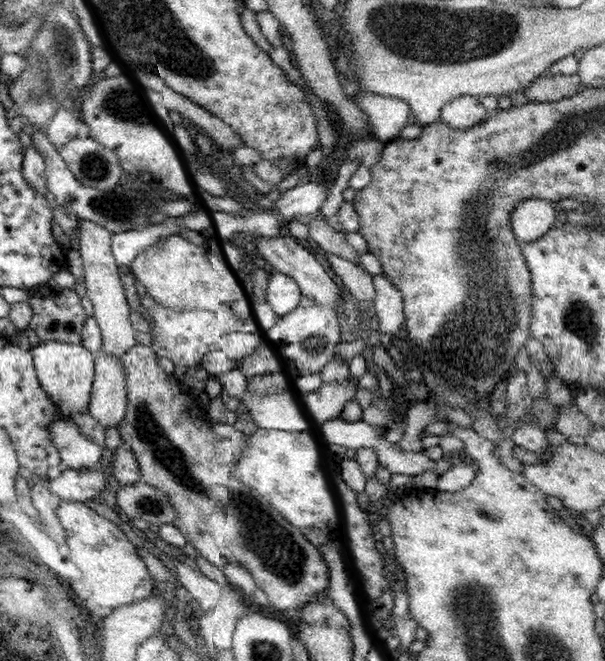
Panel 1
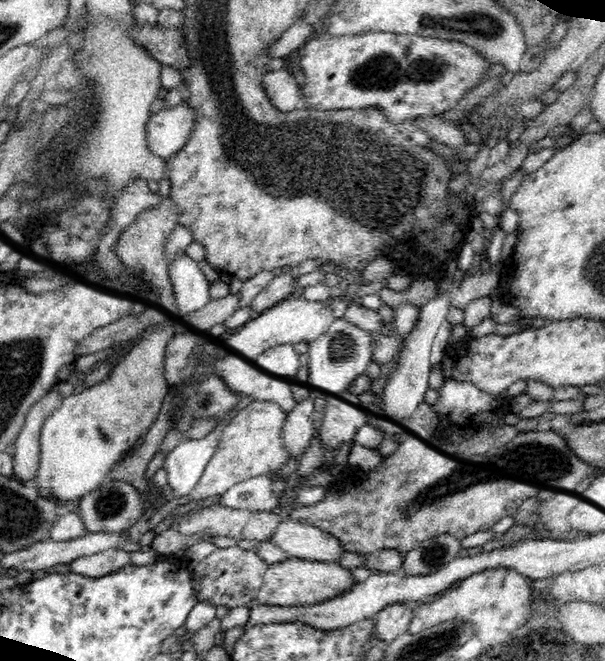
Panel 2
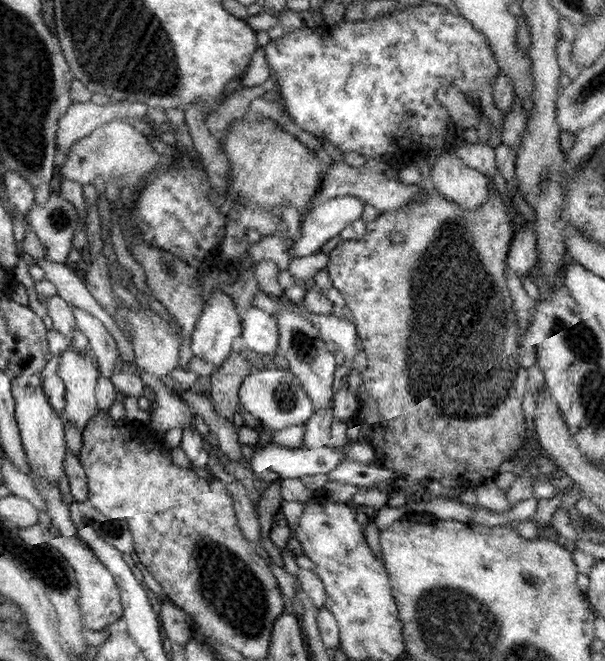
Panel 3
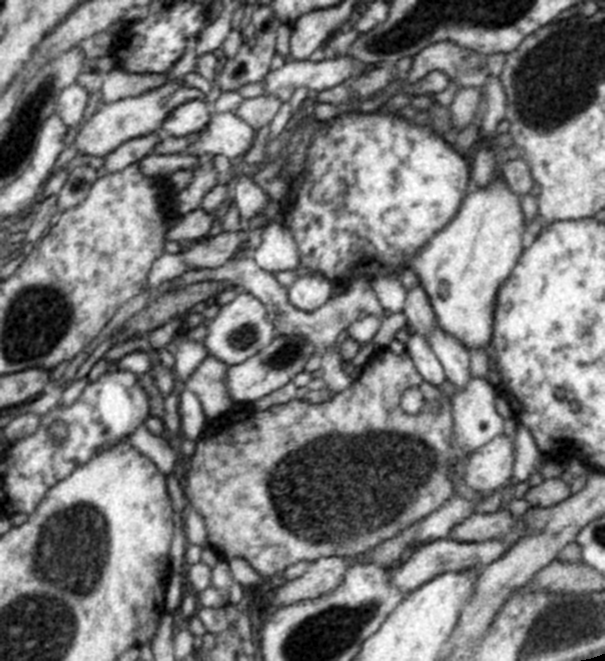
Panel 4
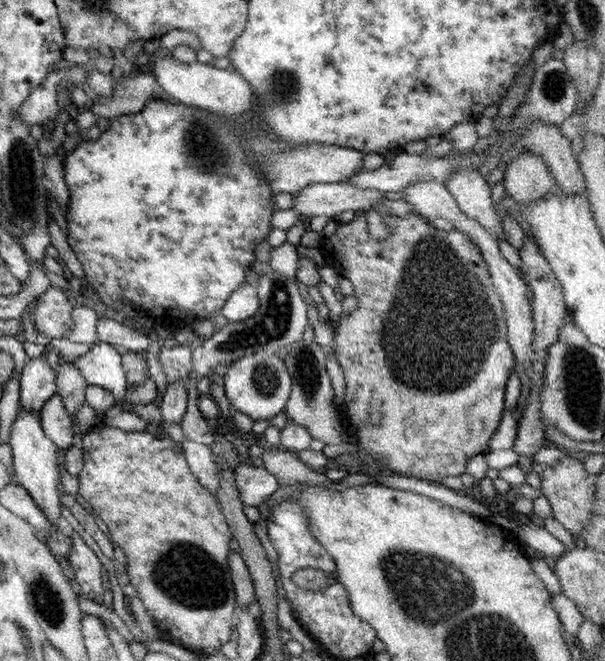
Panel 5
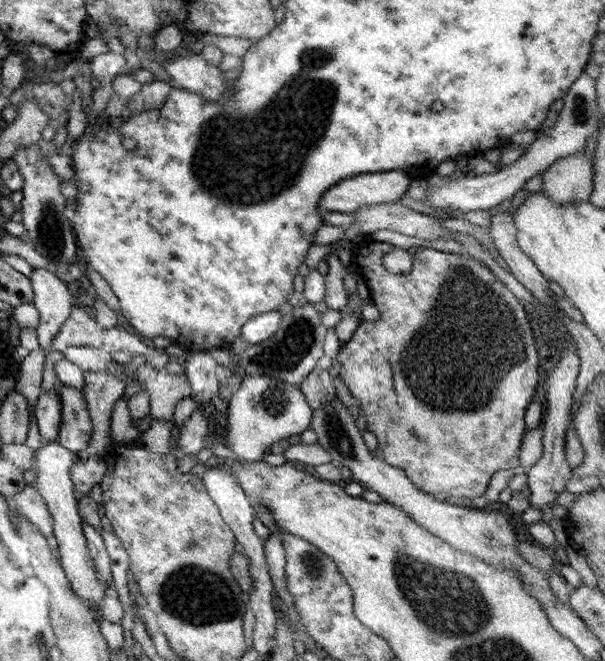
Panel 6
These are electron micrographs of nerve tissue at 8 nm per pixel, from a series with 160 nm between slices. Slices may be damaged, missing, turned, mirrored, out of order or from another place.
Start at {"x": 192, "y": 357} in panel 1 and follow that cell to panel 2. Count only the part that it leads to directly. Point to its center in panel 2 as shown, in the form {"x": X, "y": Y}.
{"x": 298, "y": 430}

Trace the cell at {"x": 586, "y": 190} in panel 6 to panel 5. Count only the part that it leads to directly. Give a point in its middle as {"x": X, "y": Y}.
{"x": 527, "y": 178}

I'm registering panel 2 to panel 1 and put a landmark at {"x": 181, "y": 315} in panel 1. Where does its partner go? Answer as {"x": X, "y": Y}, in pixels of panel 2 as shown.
{"x": 268, "y": 457}

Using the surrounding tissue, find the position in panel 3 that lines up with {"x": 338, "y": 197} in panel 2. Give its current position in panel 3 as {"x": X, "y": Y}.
{"x": 434, "y": 345}

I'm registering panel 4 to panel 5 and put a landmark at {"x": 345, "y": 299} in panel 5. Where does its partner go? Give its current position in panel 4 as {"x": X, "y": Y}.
{"x": 336, "y": 390}

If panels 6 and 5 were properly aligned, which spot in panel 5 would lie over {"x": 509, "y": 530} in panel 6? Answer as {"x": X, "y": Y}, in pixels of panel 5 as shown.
{"x": 491, "y": 509}

